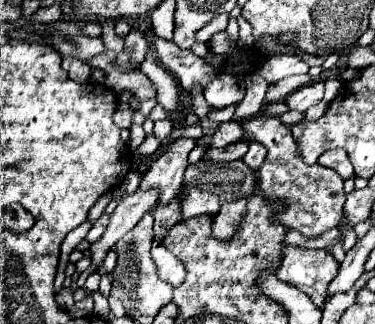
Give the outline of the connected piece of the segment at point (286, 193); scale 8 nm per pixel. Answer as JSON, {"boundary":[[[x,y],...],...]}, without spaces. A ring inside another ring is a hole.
{"boundary":[[[255,115],[251,119],[243,119],[241,125],[247,139],[263,143],[269,151],[267,159],[259,167],[259,191],[267,201],[281,205],[281,211],[271,217],[273,223],[297,229],[305,239],[317,239],[325,231],[335,229],[341,223],[347,197],[339,173],[321,165],[305,165],[289,127],[285,127],[277,117]]]}

